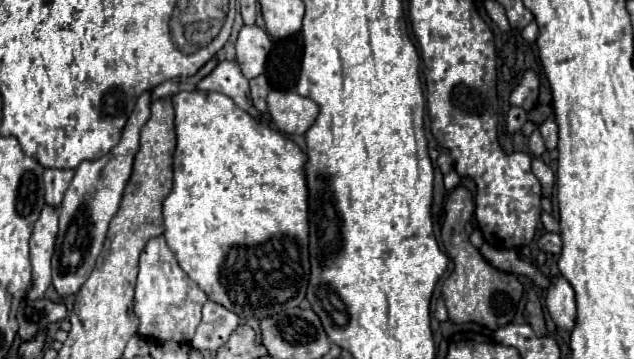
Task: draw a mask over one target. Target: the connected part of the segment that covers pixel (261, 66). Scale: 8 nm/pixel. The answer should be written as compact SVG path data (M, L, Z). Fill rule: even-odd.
M243 26L237 38L237 64L247 80L257 78L265 70L265 60L271 50L271 40L267 32L259 26Z

